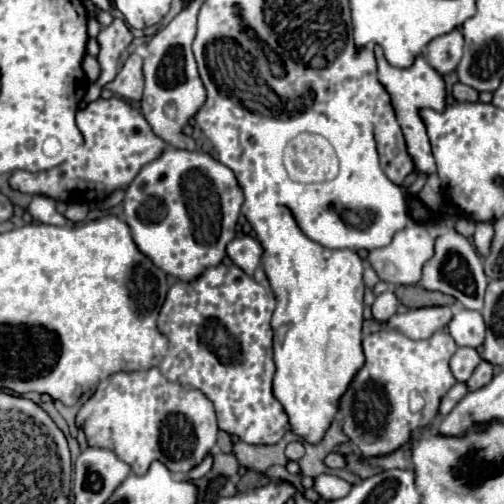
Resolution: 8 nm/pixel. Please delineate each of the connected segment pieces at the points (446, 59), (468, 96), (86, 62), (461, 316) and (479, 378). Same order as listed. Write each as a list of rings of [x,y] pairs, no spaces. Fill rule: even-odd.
[[[458,30],[448,32],[446,36],[438,36],[434,38],[426,50],[424,50],[424,58],[426,62],[438,72],[438,74],[450,74],[456,70],[458,60],[462,58],[462,34]]]
[[[454,84],[454,98],[458,100],[458,102],[478,102],[478,92],[474,90],[474,88],[470,88],[470,86],[466,86],[466,84]]]
[[[86,54],[86,56],[84,56],[84,60],[82,60],[82,68],[84,68],[84,72],[86,72],[86,76],[88,76],[88,80],[90,80],[90,82],[94,82],[94,80],[98,78],[100,66],[98,66],[98,62],[96,62],[96,58],[94,58],[94,56]]]
[[[456,310],[454,318],[448,324],[450,336],[458,346],[480,346],[486,336],[486,324],[480,312],[470,312],[470,310]]]
[[[482,360],[480,364],[478,364],[478,368],[474,370],[474,374],[468,378],[468,390],[478,390],[478,388],[482,388],[482,386],[486,386],[490,380],[492,380],[492,376],[494,376],[494,370],[492,370],[492,364],[490,362],[486,362],[486,360]]]

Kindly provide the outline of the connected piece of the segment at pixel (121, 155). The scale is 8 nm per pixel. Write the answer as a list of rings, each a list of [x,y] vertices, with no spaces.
[[[98,98],[90,104],[86,104],[84,108],[80,108],[76,112],[76,126],[78,130],[82,132],[84,136],[84,146],[80,148],[80,152],[76,154],[76,158],[72,160],[66,160],[62,162],[60,166],[56,168],[50,168],[50,170],[44,170],[44,172],[24,172],[24,170],[16,170],[10,174],[10,186],[22,194],[42,194],[42,196],[48,196],[48,198],[54,198],[54,200],[60,200],[60,202],[66,202],[66,204],[76,204],[76,202],[94,202],[94,200],[104,200],[108,198],[112,192],[116,190],[126,190],[130,186],[130,182],[136,178],[136,174],[140,172],[142,166],[146,166],[148,162],[156,160],[166,148],[168,144],[156,136],[150,128],[150,124],[146,122],[144,114],[140,108],[134,108],[130,106],[126,100],[122,98]]]

